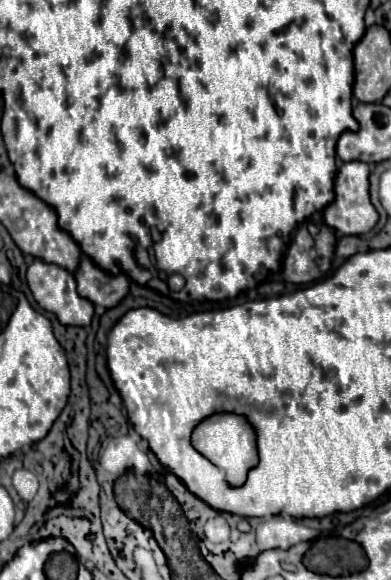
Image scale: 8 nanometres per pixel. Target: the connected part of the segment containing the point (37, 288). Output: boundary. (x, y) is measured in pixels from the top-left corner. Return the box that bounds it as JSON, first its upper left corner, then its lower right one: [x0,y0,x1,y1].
[26,259,94,325]

